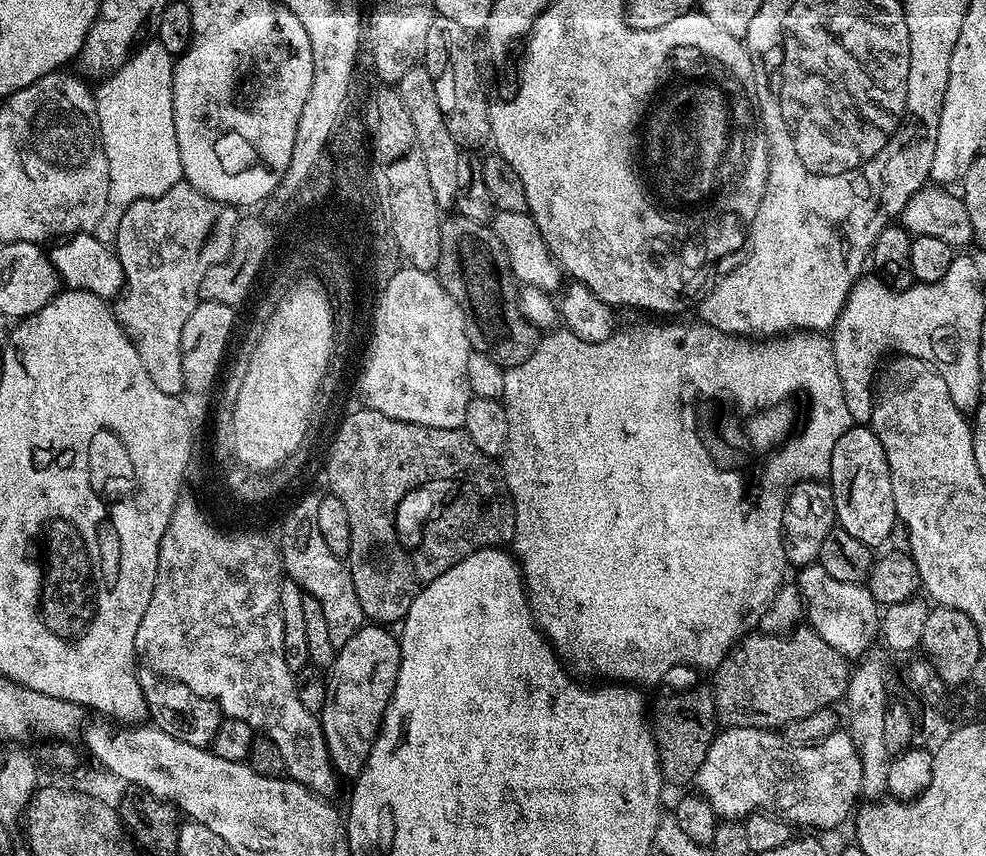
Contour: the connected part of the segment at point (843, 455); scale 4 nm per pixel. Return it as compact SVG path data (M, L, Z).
M853 426L842 434L842 438L838 438L838 446L834 446L830 487L836 499L836 519L839 527L847 533L854 533L869 546L877 546L898 528L894 486L890 466L886 462L886 450L882 450L882 442L878 442L871 427Z

